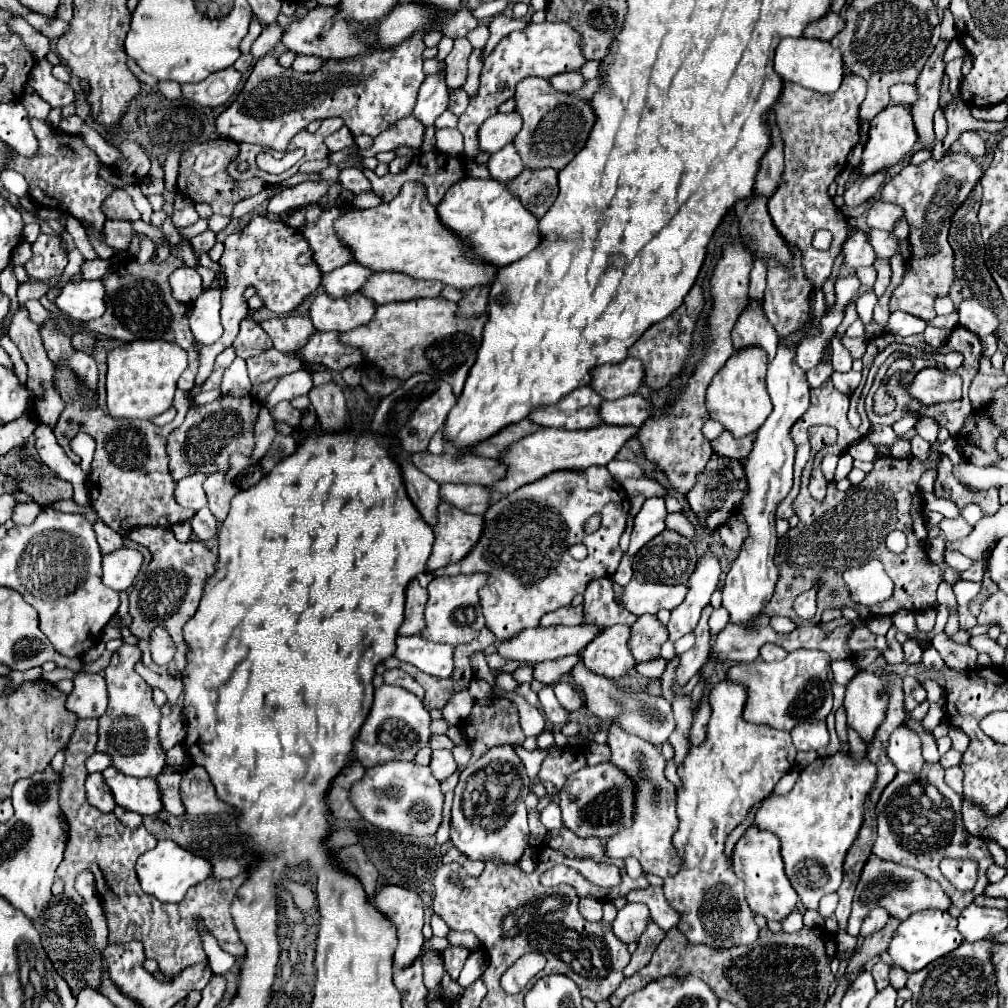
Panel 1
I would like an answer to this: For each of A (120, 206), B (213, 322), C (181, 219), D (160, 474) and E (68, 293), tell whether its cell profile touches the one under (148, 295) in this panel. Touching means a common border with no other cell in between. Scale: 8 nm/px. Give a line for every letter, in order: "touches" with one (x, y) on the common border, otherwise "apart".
A: apart
B: touches (189, 325)
C: apart
D: touches (183, 389)
E: touches (103, 302)

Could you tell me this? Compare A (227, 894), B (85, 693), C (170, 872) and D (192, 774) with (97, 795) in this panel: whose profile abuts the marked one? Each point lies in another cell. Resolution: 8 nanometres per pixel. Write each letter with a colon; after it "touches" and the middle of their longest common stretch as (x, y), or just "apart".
A: touches (90, 803)
B: apart
C: apart
D: apart

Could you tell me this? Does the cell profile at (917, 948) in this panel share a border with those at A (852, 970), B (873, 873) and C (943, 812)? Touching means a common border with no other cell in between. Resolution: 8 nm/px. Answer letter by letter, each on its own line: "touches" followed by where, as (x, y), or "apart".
A: touches (892, 935)
B: touches (923, 909)
C: touches (952, 915)

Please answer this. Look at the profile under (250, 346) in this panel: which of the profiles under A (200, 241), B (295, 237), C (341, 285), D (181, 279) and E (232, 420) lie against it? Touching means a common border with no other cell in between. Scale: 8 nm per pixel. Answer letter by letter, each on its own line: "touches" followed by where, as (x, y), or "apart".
A: apart
B: touches (238, 330)
C: apart
D: apart
E: apart

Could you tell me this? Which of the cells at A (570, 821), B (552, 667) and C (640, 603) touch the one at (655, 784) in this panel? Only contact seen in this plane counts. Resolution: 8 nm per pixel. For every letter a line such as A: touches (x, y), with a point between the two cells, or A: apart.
A: touches (633, 798)
B: apart
C: apart

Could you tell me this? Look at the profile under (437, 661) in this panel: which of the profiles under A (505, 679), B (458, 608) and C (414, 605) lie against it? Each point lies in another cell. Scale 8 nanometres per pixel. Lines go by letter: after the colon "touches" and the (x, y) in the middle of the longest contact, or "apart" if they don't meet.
A: apart
B: touches (435, 641)
C: touches (408, 635)

